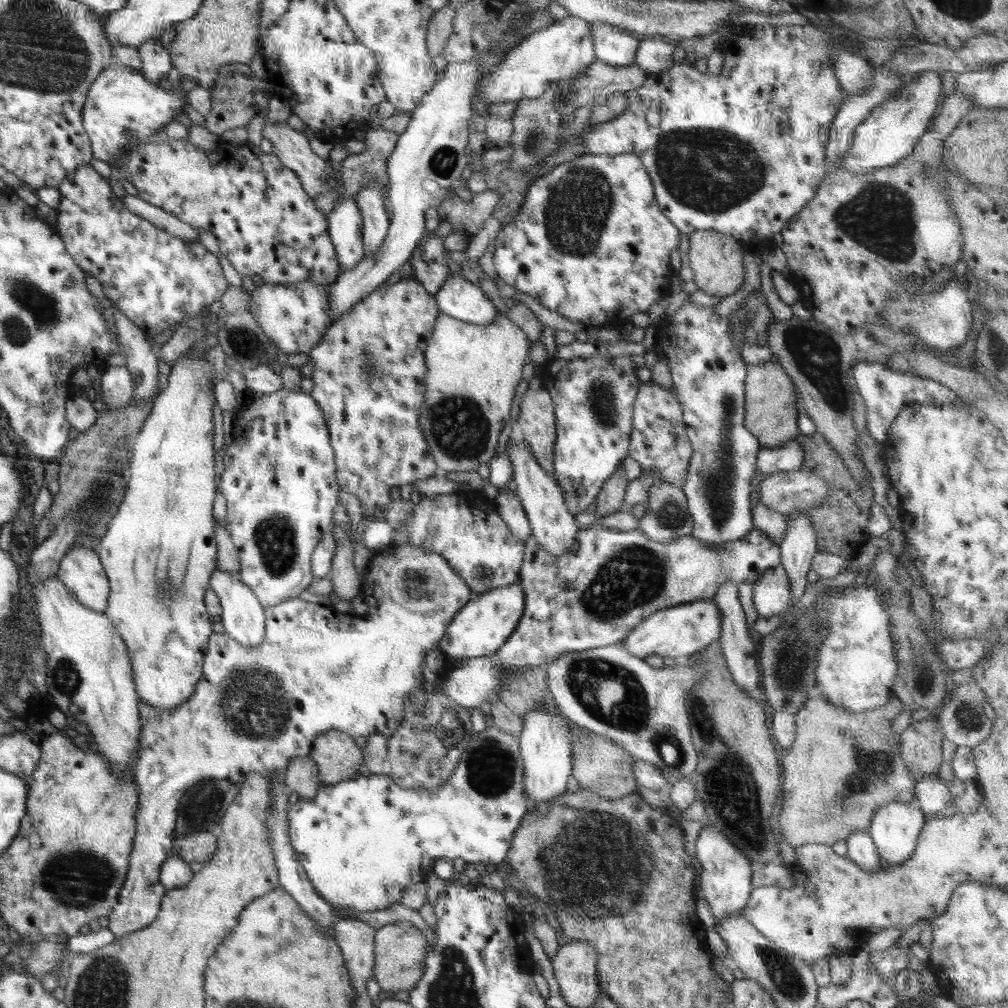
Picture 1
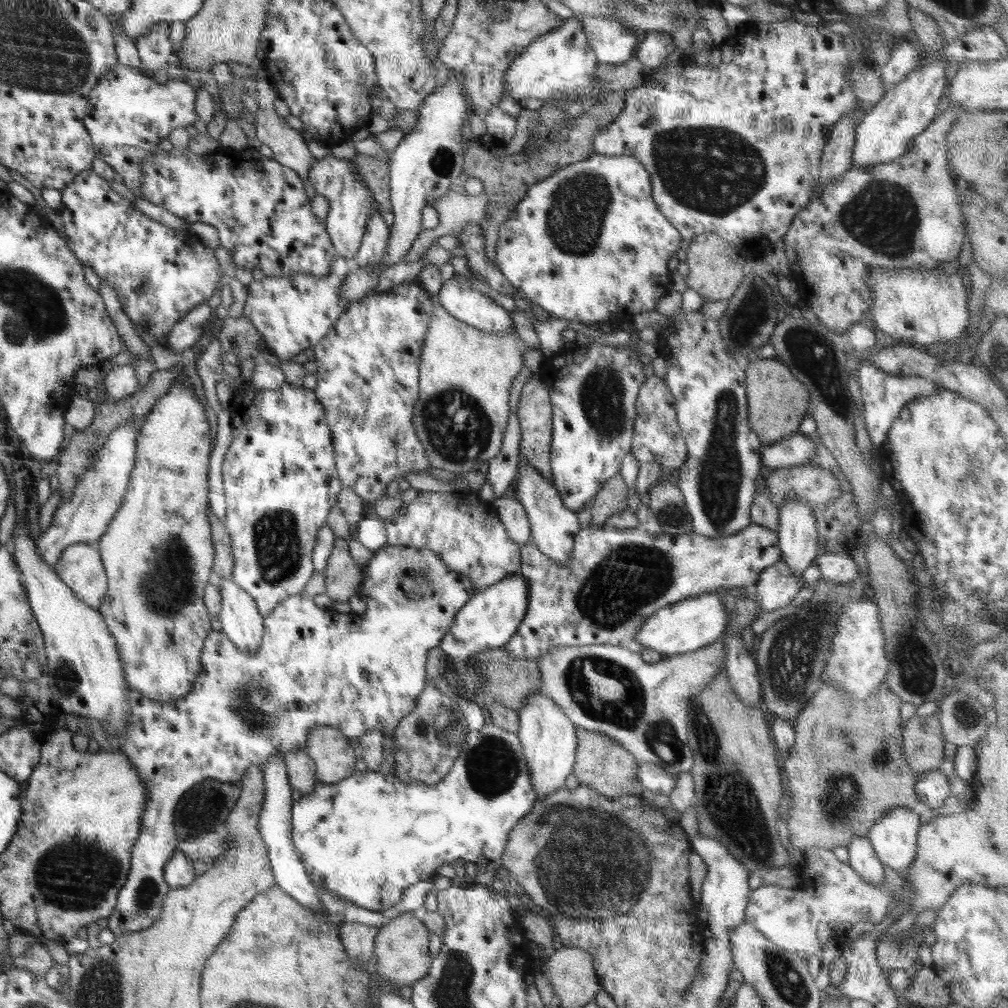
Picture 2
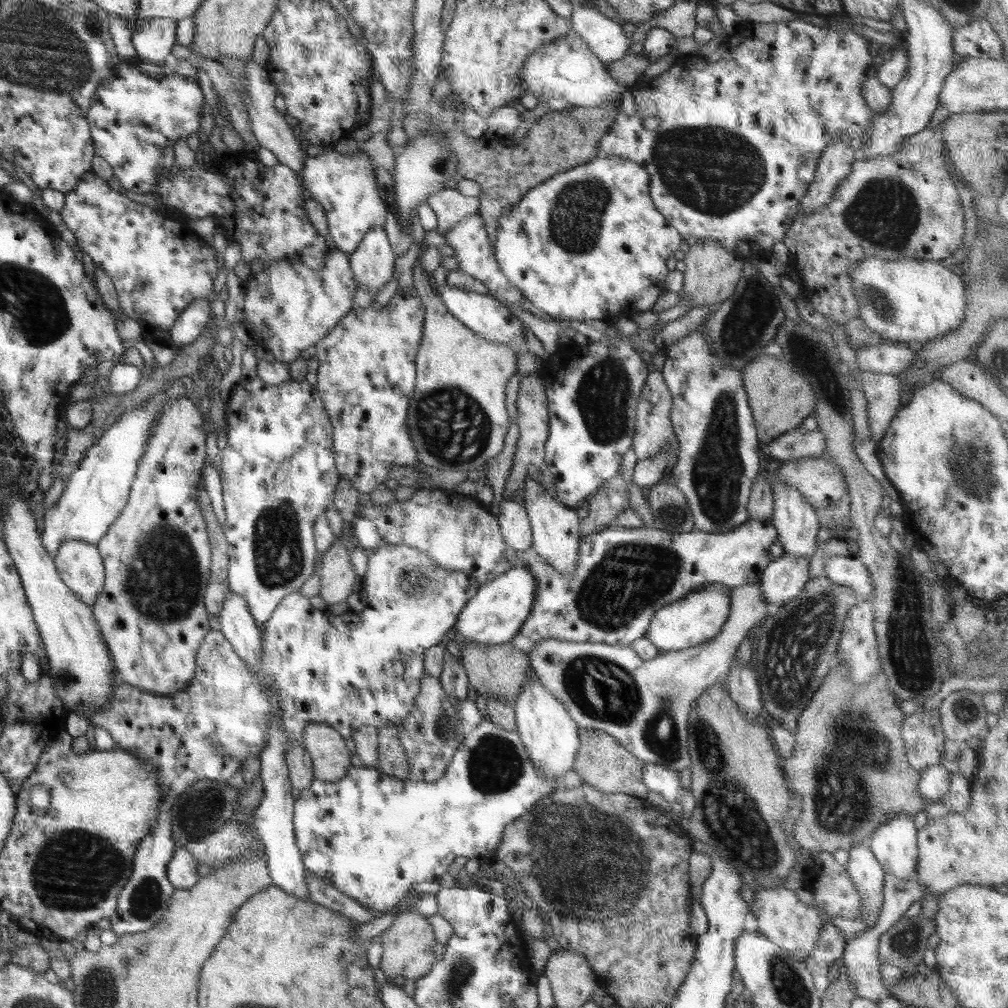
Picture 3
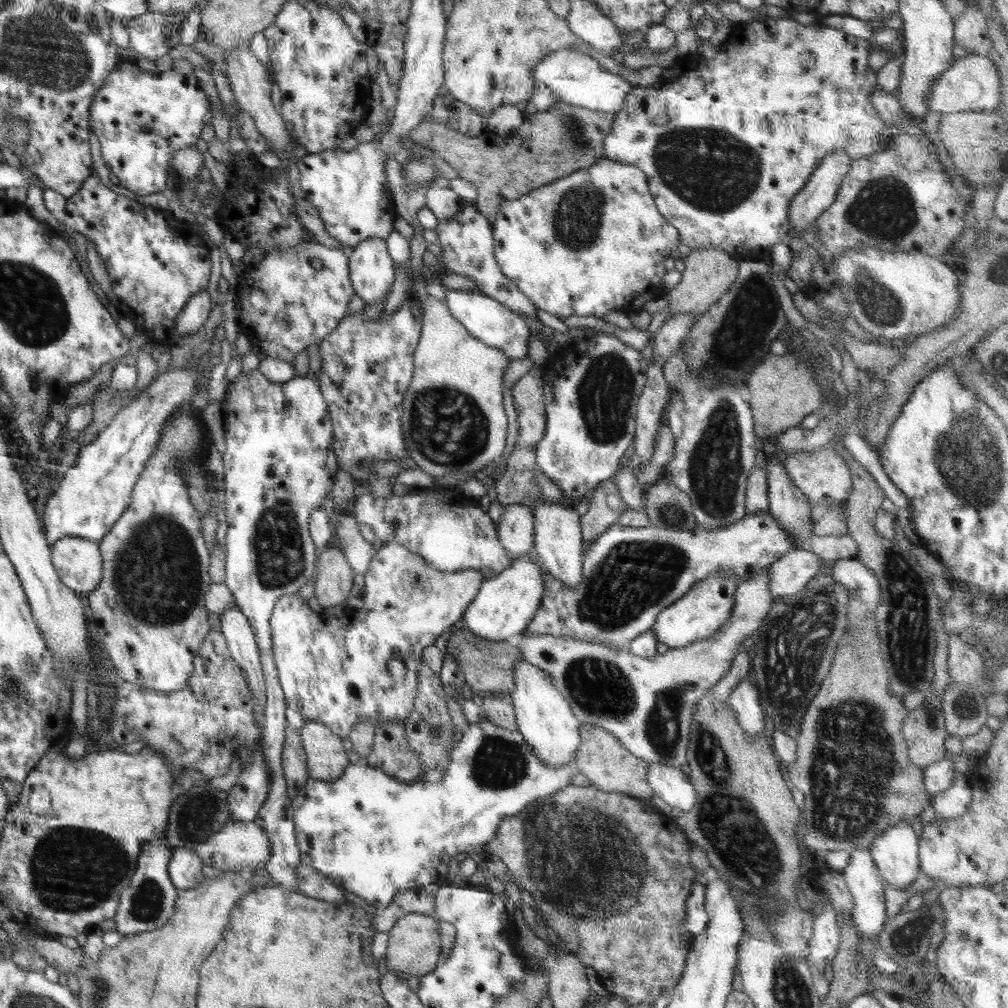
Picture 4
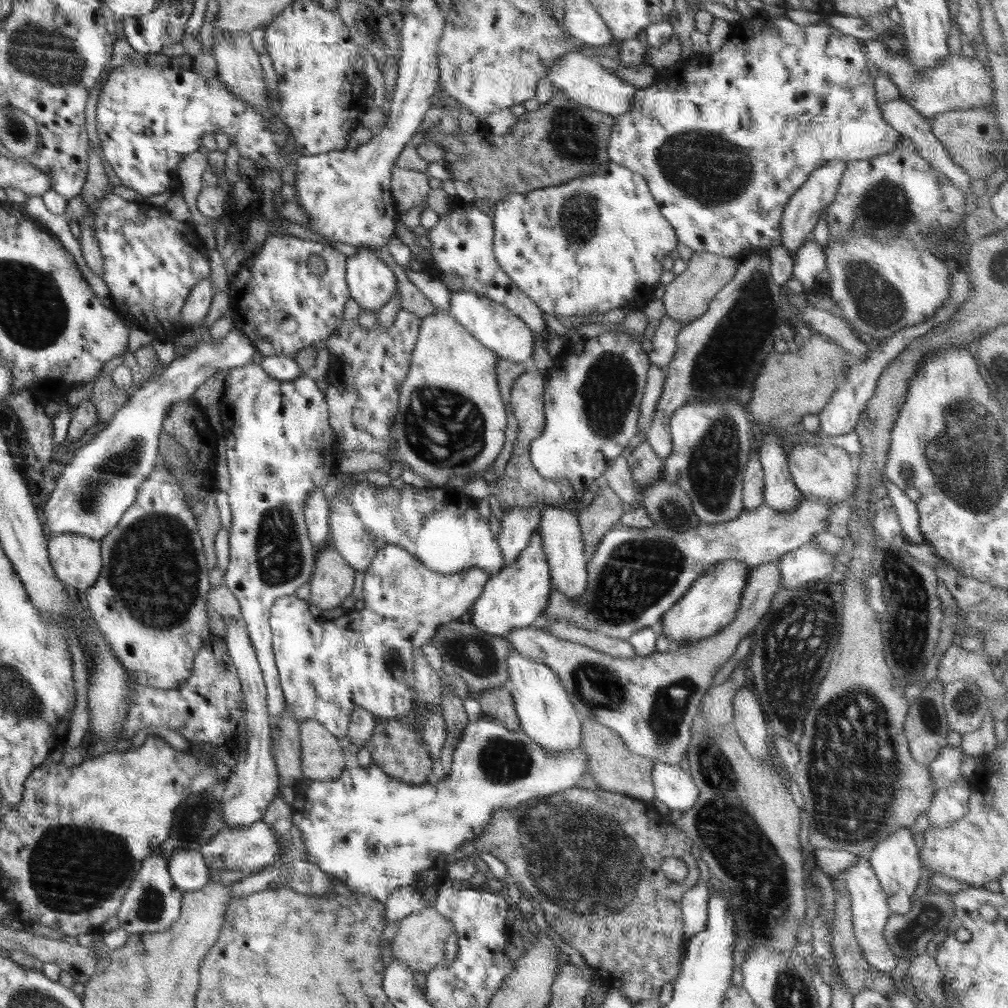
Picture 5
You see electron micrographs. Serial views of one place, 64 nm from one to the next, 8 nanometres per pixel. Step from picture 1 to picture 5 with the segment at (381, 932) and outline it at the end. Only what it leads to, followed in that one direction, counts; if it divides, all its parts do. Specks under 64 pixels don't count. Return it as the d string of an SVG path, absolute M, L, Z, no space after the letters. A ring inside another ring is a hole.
M432 904L413 912L399 921L397 936L391 940L390 950L396 960L405 962L410 970L429 973L440 964L445 953L445 940L454 931L455 926L449 918L444 918Z

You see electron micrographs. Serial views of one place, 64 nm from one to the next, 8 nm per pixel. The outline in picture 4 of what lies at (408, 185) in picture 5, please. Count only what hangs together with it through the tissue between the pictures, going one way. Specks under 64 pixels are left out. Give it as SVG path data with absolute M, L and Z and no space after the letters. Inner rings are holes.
M390 153L385 160L385 174L387 177L388 191L391 193L391 202L395 205L397 214L408 221L414 229L414 237L410 240L411 262L416 280L412 280L416 293L424 305L423 327L421 337L413 354L414 371L412 381L404 395L402 403L401 427L403 441L406 445L407 456L412 458L420 469L430 474L433 478L443 477L450 472L463 472L472 475L488 464L493 464L498 459L506 444L508 421L504 407L502 406L504 369L511 360L503 353L503 350L484 344L475 336L472 336L465 326L450 315L447 306L440 300L436 300L426 292L426 282L423 280L424 264L422 257L427 252L423 238L423 226L418 222L417 212L425 206L425 196L428 186L413 186L407 188L403 179L403 167Z

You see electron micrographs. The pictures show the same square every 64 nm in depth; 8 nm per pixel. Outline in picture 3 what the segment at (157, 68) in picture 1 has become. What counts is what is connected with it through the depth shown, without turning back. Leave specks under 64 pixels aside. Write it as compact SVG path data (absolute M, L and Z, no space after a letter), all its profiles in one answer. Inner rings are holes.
M146 18L139 22L126 20L126 24L141 62L163 65L175 46L176 19Z

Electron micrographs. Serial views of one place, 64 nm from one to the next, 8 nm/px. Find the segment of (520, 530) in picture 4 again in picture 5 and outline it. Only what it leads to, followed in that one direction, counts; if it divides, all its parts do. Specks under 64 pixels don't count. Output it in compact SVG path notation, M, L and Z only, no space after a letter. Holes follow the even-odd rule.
M534 506L532 510L515 508L504 513L500 520L497 543L502 551L505 566L512 564L530 544L545 507Z

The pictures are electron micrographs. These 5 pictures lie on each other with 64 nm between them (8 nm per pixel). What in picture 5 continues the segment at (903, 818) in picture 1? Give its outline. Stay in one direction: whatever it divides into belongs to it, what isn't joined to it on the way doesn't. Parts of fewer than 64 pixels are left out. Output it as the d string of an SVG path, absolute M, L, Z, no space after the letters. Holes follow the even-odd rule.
M910 828L898 829L878 842L870 853L869 864L874 869L880 886L887 896L887 903L892 914L906 914L912 908L910 896L916 890L918 880L922 877L924 870L919 860L919 850L914 841L914 834Z

